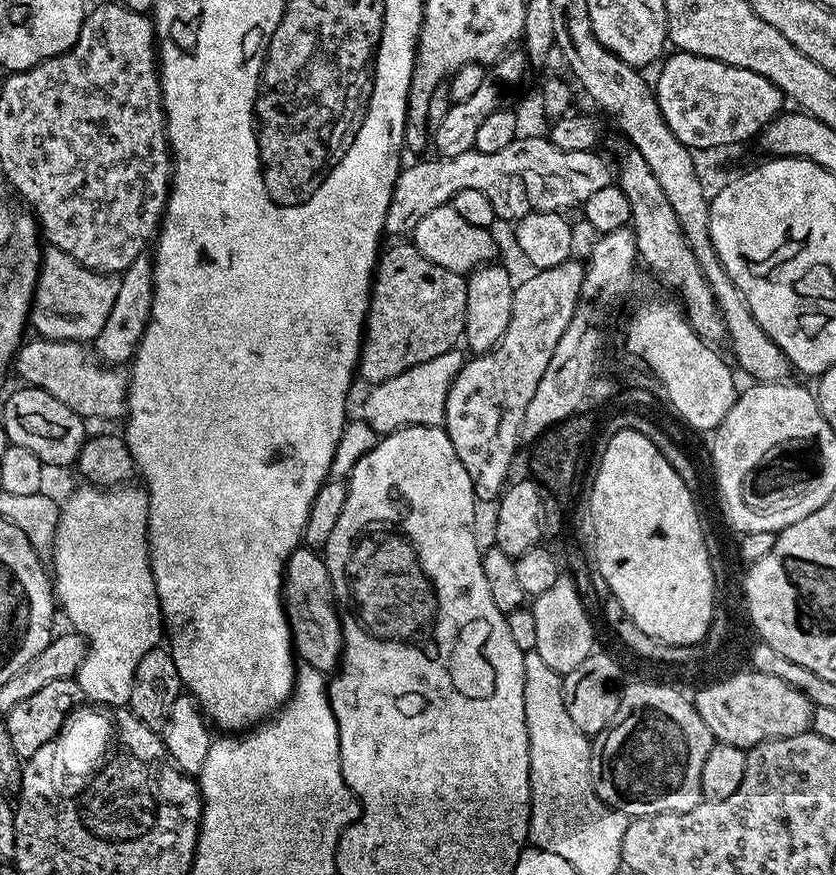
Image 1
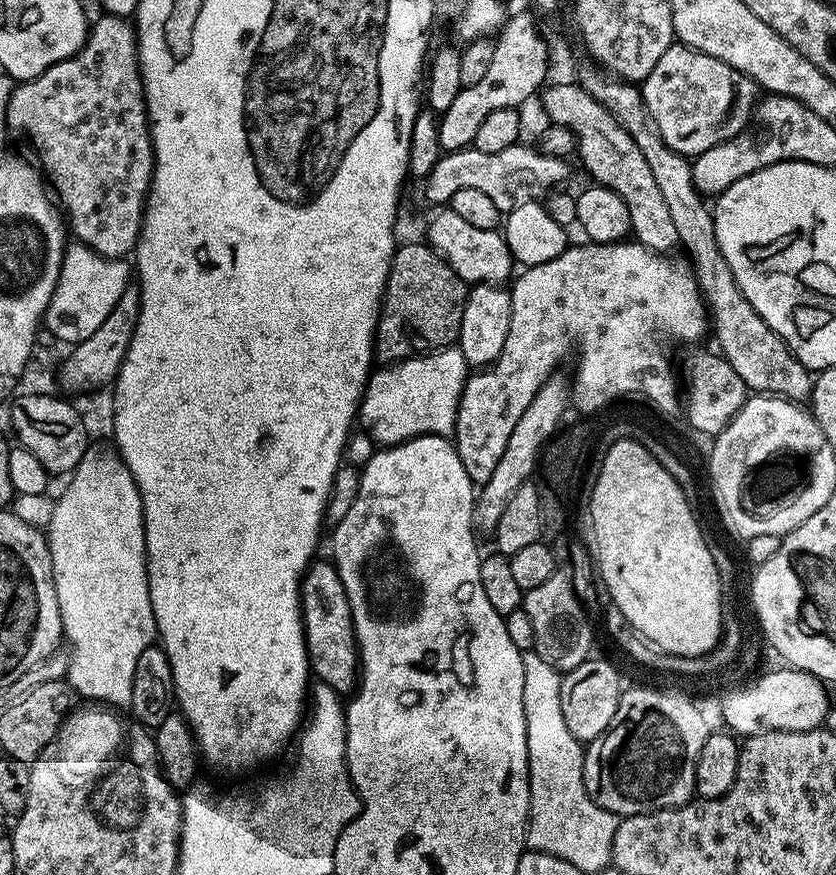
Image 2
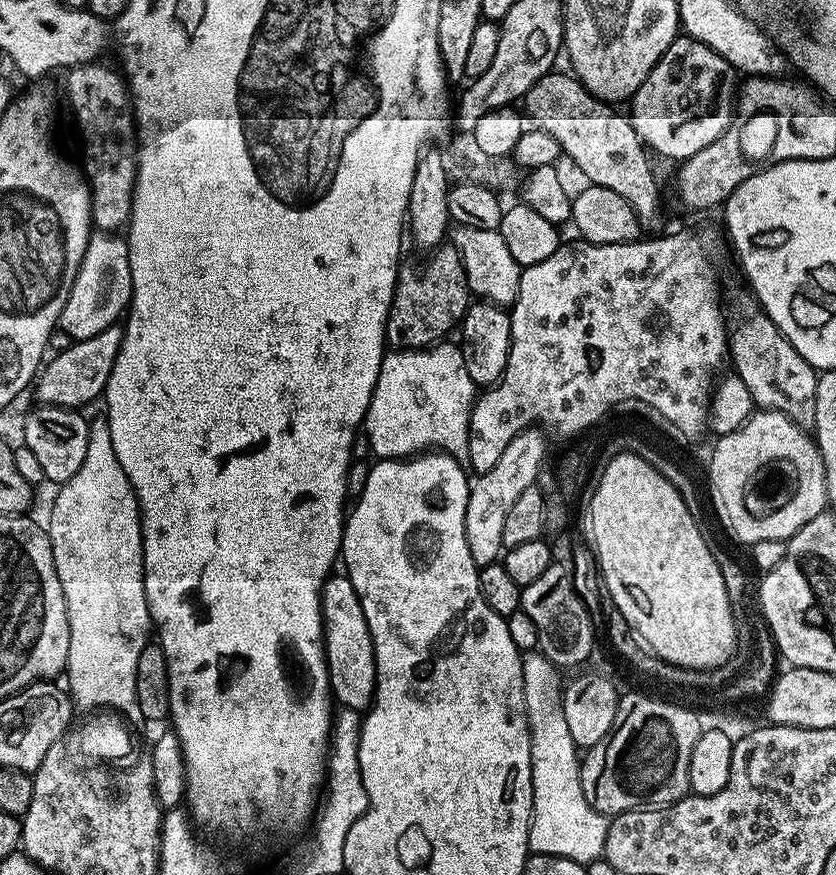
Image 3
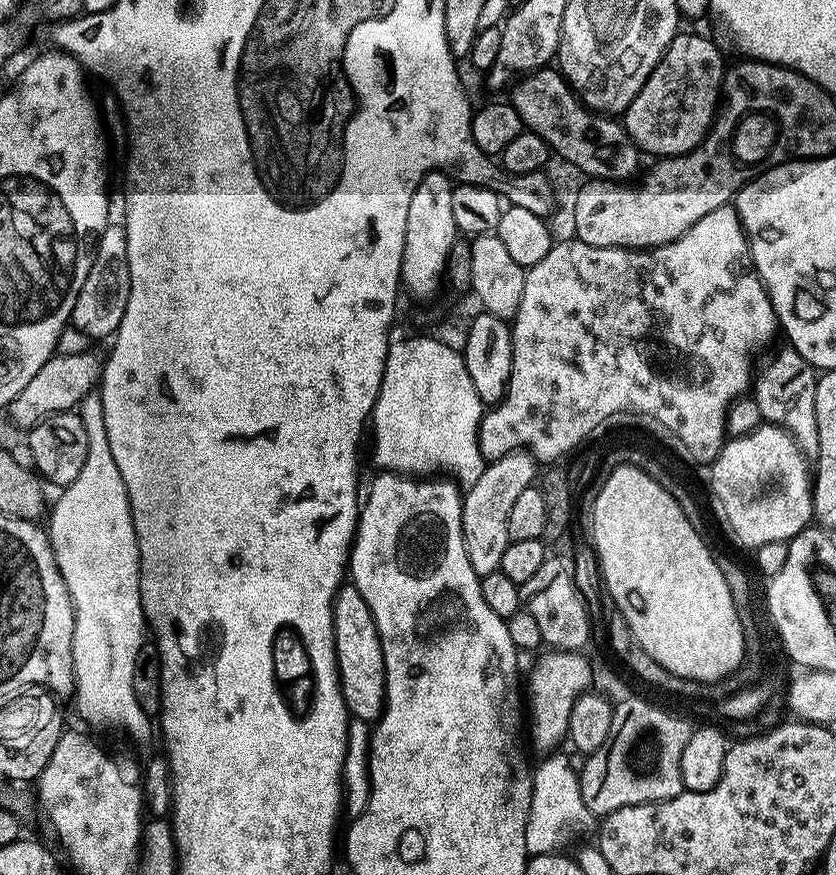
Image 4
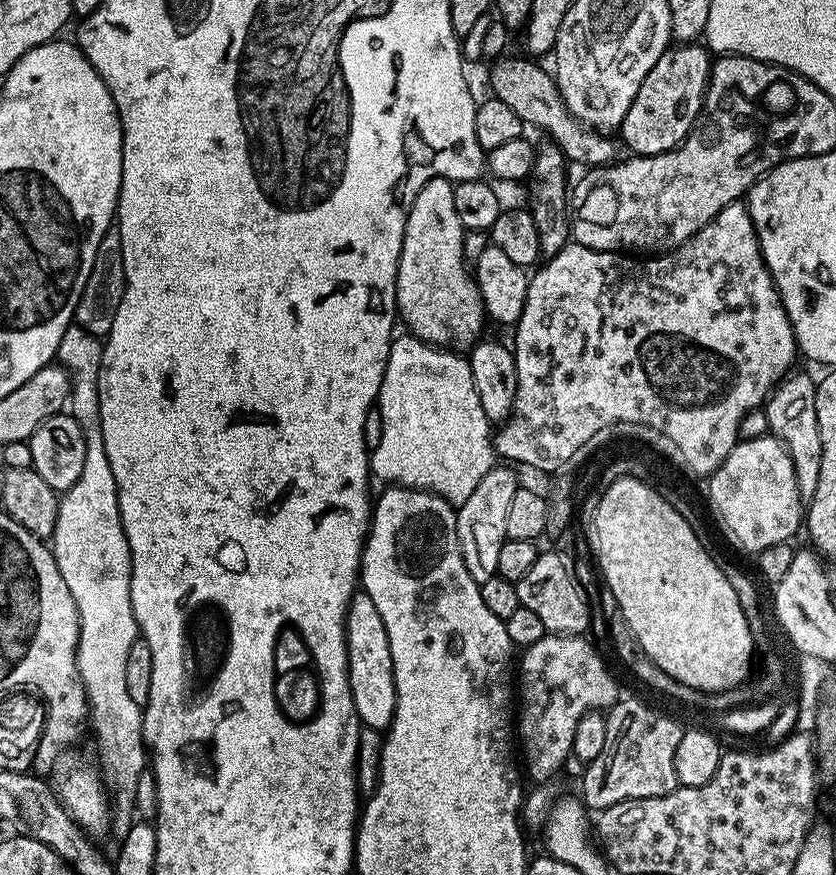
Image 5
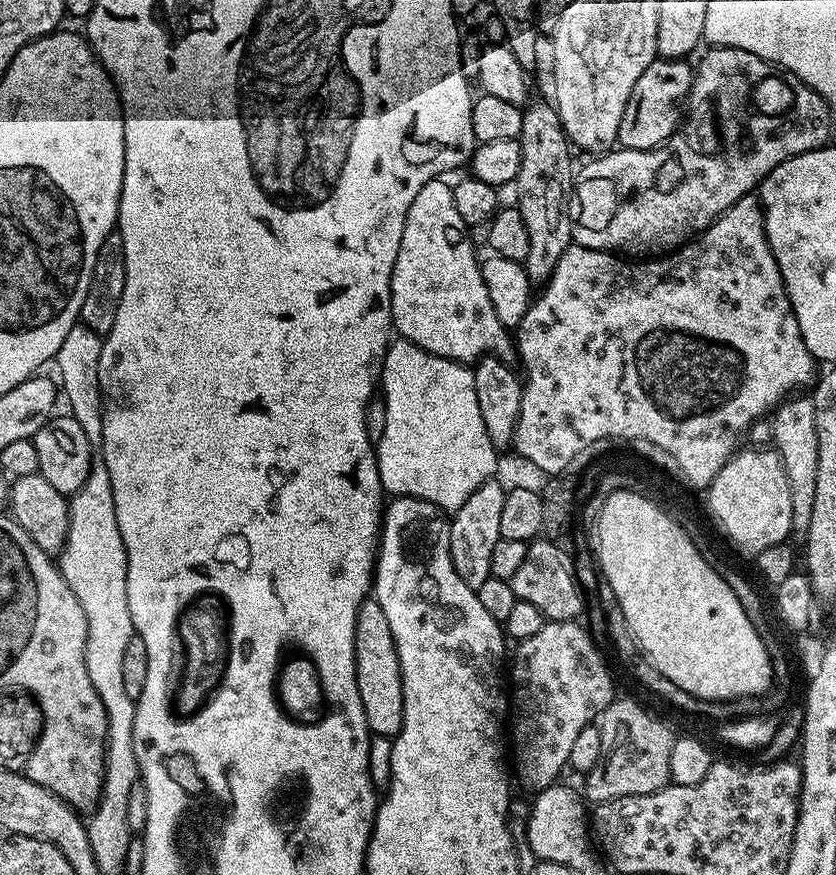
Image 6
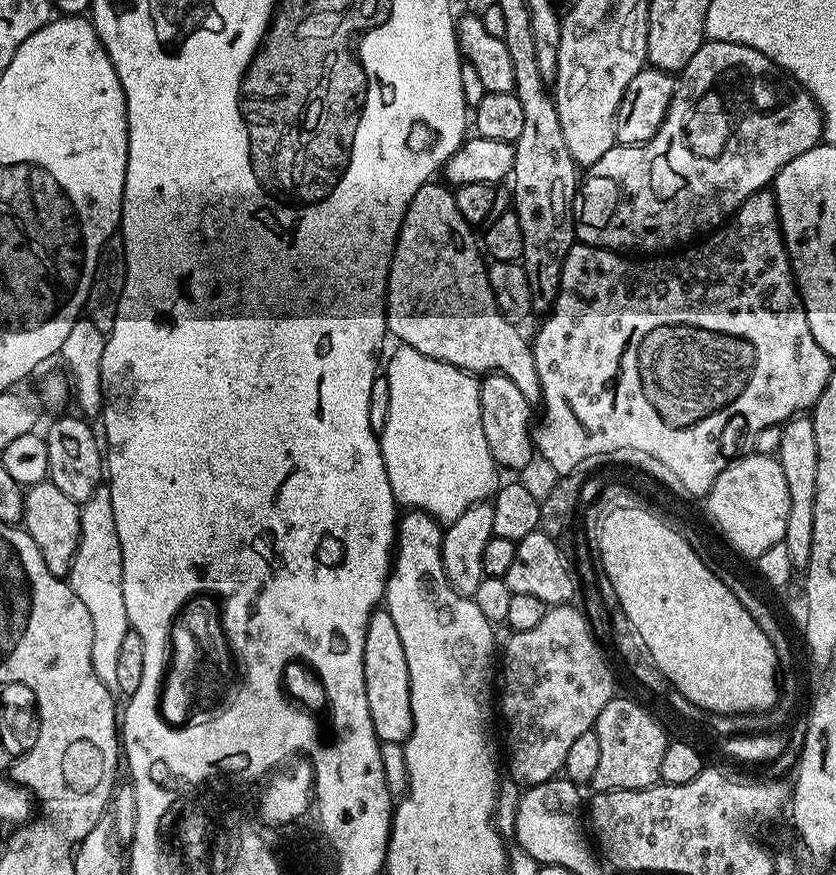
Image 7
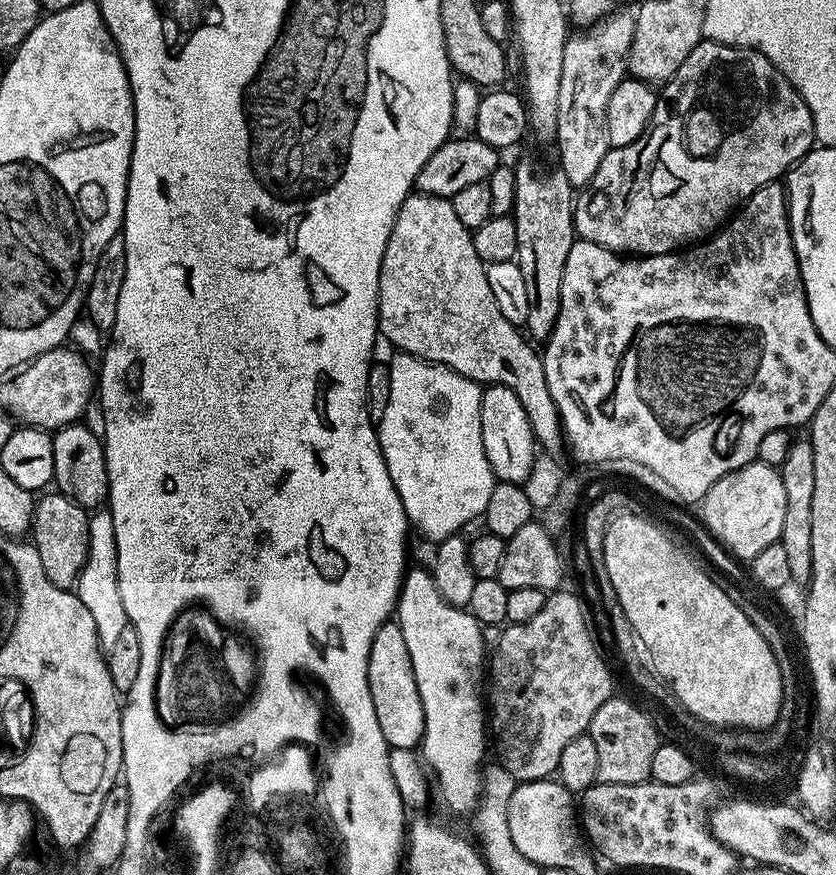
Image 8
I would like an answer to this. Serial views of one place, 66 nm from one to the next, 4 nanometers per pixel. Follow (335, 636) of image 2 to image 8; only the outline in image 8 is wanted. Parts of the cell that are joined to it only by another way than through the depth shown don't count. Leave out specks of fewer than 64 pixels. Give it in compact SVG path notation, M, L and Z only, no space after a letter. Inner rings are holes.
M395 622L384 624L374 634L374 642L370 646L368 659L368 685L374 698L374 714L378 714L378 726L382 726L382 734L390 746L412 746L424 734L424 711L422 698L416 696L414 682L414 666L408 662L406 638L400 633L400 625Z

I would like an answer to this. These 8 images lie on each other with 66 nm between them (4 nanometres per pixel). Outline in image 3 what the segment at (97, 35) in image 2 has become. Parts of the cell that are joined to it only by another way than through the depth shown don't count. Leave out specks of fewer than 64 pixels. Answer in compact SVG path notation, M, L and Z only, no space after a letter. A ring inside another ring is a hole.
M93 62L78 64L67 69L64 80L64 96L72 107L76 128L80 131L80 144L84 147L82 171L92 193L92 223L101 232L115 233L127 225L132 214L132 195L136 185L136 154L134 151L134 117L132 95L128 93L128 81L115 67Z

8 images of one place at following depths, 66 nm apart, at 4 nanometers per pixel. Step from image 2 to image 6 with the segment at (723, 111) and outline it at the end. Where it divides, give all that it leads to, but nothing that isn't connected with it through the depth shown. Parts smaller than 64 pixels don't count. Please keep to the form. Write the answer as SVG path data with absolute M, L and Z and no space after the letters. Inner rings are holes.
M657 58L643 70L622 113L622 122L617 132L620 148L650 150L665 144L676 133L686 115L688 95L692 89L694 68L688 63L689 61L684 58L679 60Z

